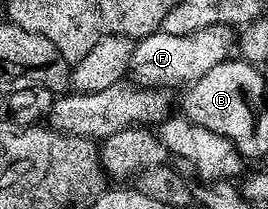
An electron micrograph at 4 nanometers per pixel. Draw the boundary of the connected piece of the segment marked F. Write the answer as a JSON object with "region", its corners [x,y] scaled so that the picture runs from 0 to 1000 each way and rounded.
{"region":[[[772,124],[716,163],[549,163],[496,215],[489,349],[507,354],[511,397],[567,421],[631,421],[627,411],[657,411],[668,392],[713,402],[769,364],[799,306],[854,292],[869,239],[873,144],[858,124]]]}

